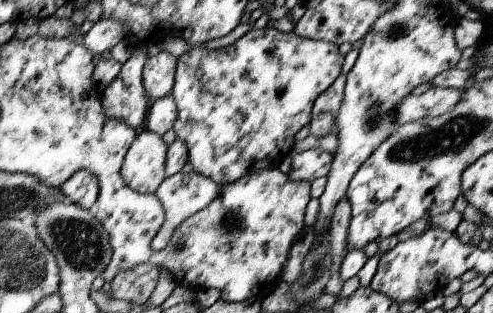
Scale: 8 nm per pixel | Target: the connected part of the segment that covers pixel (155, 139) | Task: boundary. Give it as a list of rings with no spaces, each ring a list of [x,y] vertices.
[[[142,131],[124,157],[123,181],[136,192],[155,194],[168,179],[166,162],[169,148],[156,133]]]

